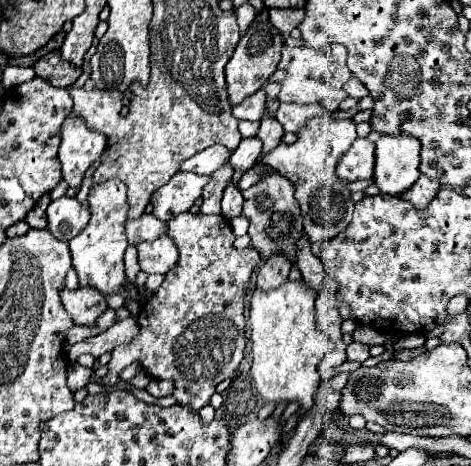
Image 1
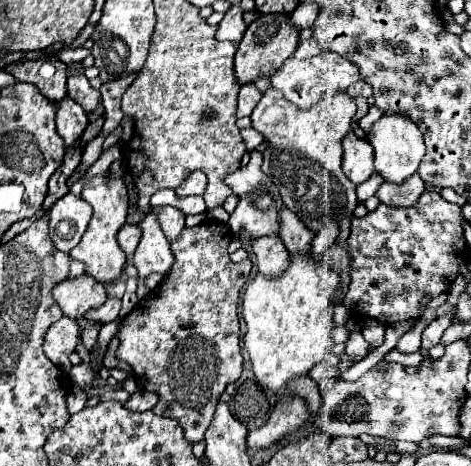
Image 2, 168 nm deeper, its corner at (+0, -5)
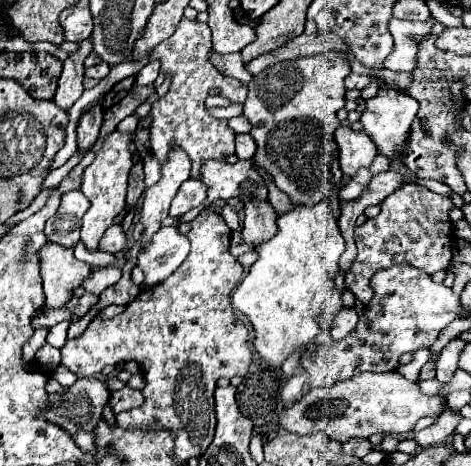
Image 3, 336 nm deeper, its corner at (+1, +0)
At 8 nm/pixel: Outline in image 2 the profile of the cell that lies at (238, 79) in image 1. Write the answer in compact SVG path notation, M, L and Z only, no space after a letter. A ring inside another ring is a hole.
M290 14L258 16L248 26L242 42L238 44L238 52L234 60L238 82L248 84L248 82L256 82L262 76L274 74L274 70L280 68L282 62L294 54L294 50L298 48L298 42L300 42L300 30L294 24L290 24Z

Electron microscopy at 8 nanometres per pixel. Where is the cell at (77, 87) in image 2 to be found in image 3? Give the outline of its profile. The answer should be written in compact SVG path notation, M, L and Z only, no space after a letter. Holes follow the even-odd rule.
M93 105L93 109L81 113L81 121L77 125L77 143L79 143L79 151L89 151L93 147L93 143L97 141L99 129L103 123L103 111L101 105Z

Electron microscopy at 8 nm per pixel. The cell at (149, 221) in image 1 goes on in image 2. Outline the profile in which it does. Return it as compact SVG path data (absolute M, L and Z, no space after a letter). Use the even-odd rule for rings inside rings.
M124 224L122 228L120 228L120 232L118 232L118 244L120 244L120 248L128 254L128 256L132 256L134 254L134 250L136 250L136 246L138 246L138 242L140 242L140 228L138 226L132 226L132 224Z

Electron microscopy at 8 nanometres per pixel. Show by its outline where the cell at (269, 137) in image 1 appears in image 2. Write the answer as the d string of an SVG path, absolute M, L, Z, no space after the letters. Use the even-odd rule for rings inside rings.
M252 152L252 158L246 166L242 166L240 170L236 170L224 178L226 186L232 188L232 194L238 196L238 206L230 214L230 228L234 234L246 234L248 238L278 234L278 210L284 206L278 188L260 170L260 166L262 166L262 154Z

